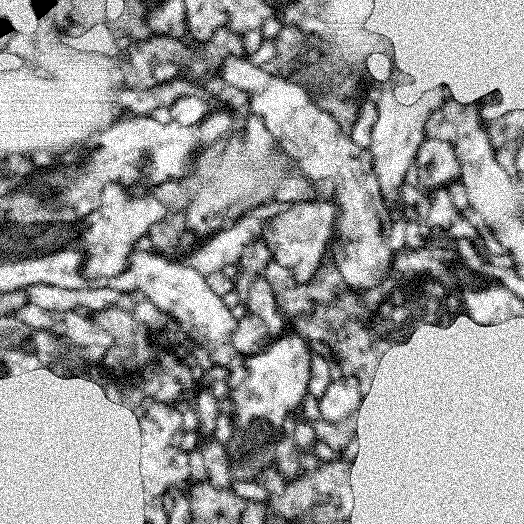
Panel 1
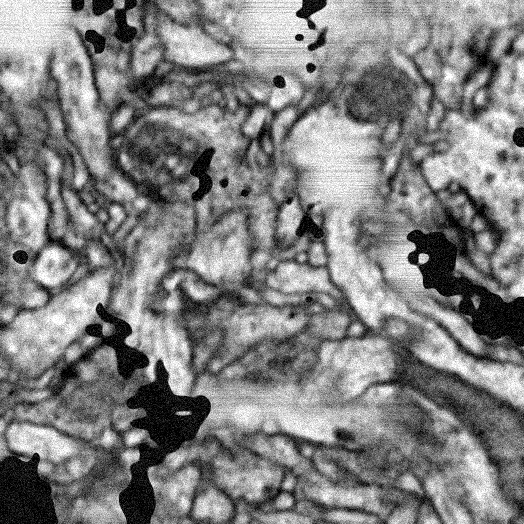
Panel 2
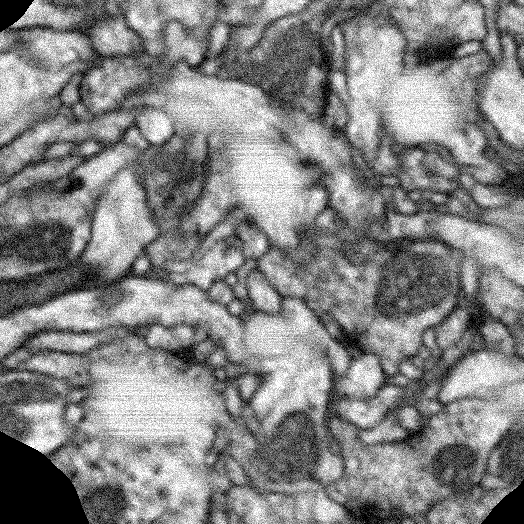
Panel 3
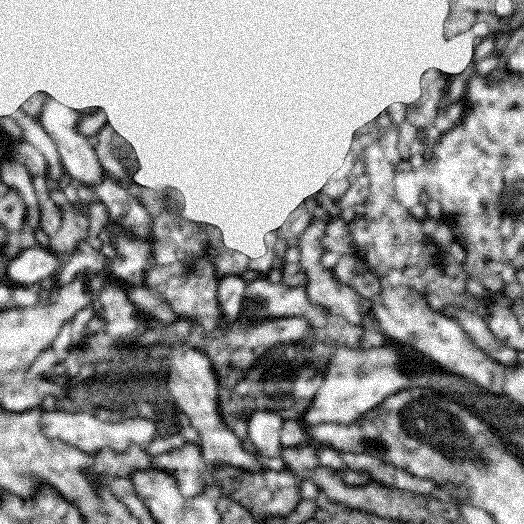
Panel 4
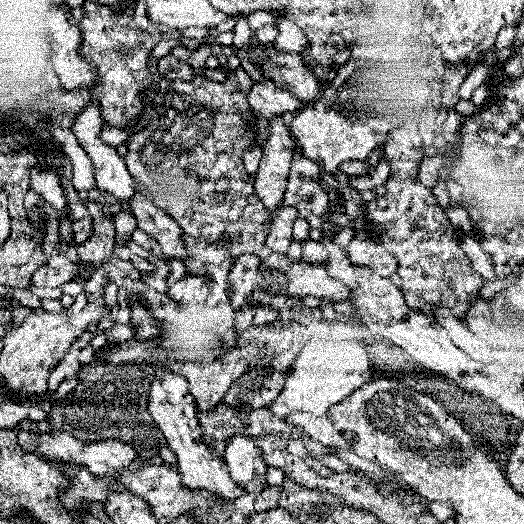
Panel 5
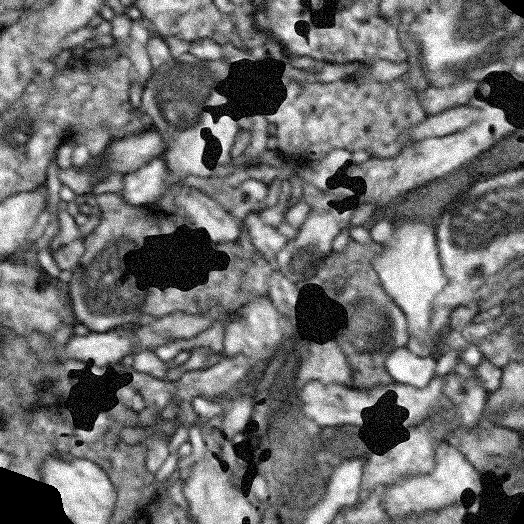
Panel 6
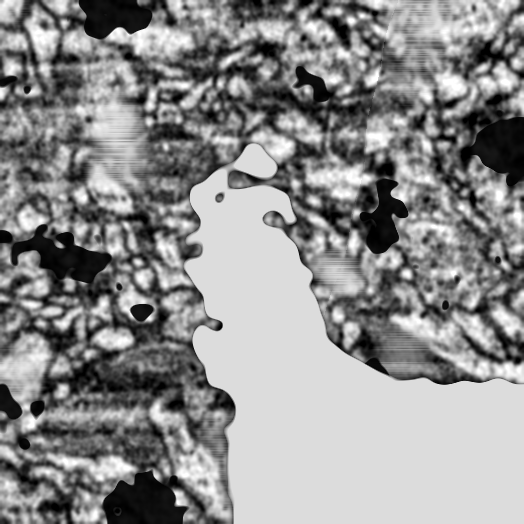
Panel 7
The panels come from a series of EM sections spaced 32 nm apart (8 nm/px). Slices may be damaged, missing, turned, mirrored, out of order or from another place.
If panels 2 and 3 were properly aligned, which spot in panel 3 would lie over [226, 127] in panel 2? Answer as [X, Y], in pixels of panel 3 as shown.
[390, 346]

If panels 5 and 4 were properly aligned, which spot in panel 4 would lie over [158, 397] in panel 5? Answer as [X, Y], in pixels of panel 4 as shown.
[180, 376]

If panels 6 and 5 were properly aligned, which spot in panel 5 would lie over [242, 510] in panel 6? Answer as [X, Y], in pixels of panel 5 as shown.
[38, 379]

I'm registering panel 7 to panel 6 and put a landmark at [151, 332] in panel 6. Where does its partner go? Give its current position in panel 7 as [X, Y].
[142, 222]

